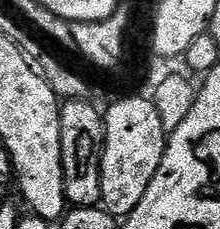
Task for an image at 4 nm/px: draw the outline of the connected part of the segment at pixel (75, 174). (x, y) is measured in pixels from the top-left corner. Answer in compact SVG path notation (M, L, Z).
M91 99L66 100L60 106L64 189L69 205L77 208L97 207L102 194L100 159L104 157L104 116L92 103Z

